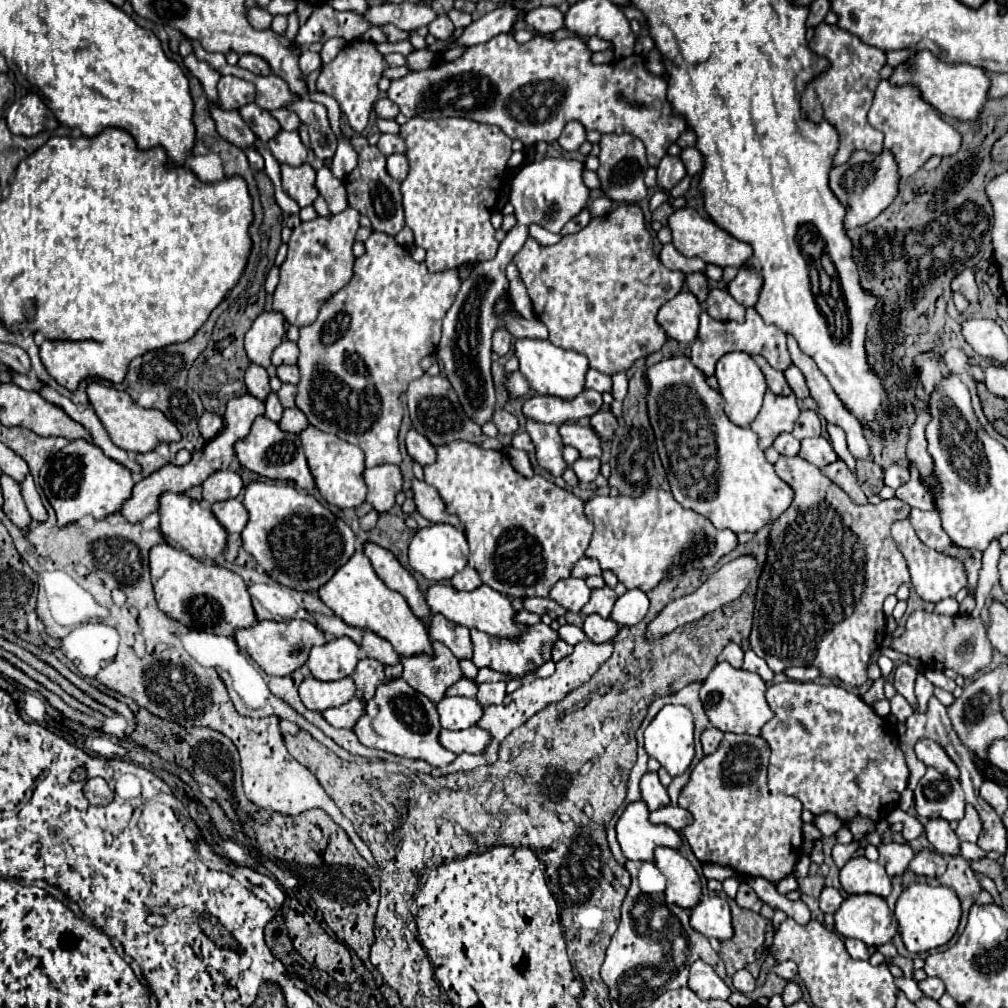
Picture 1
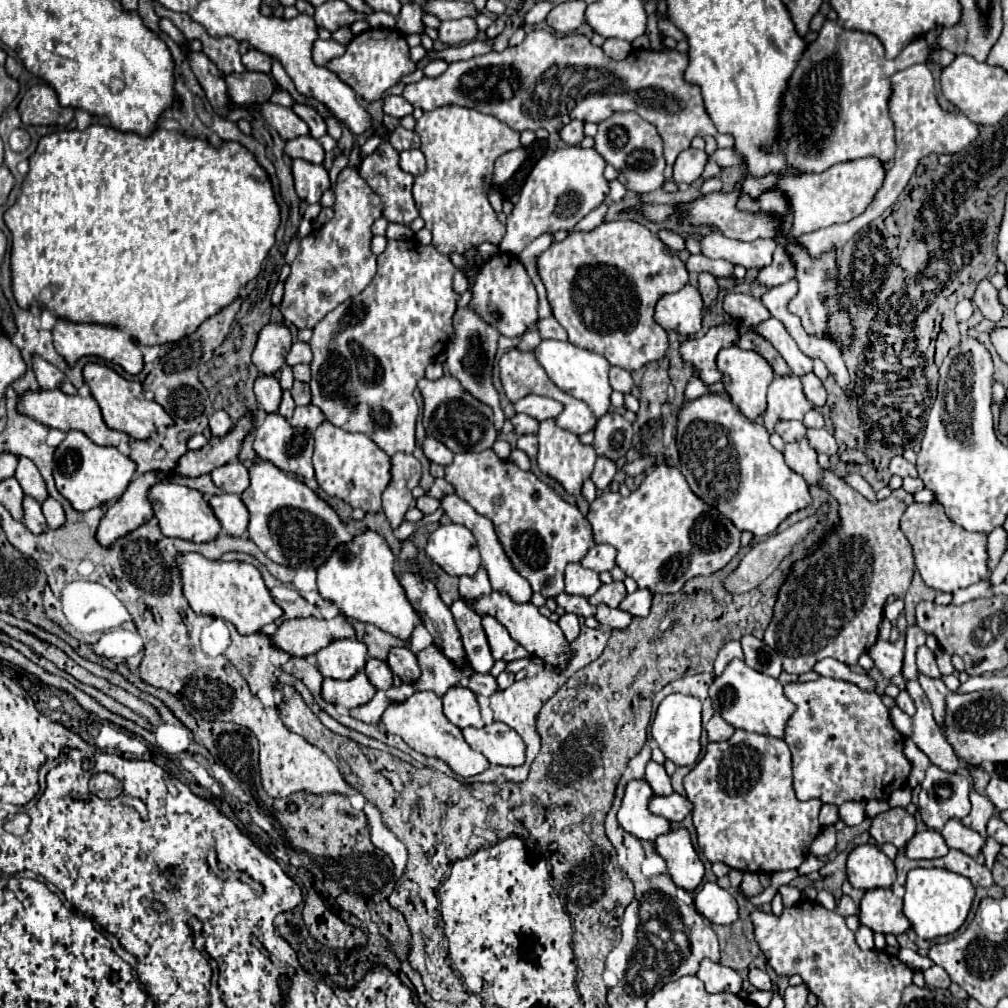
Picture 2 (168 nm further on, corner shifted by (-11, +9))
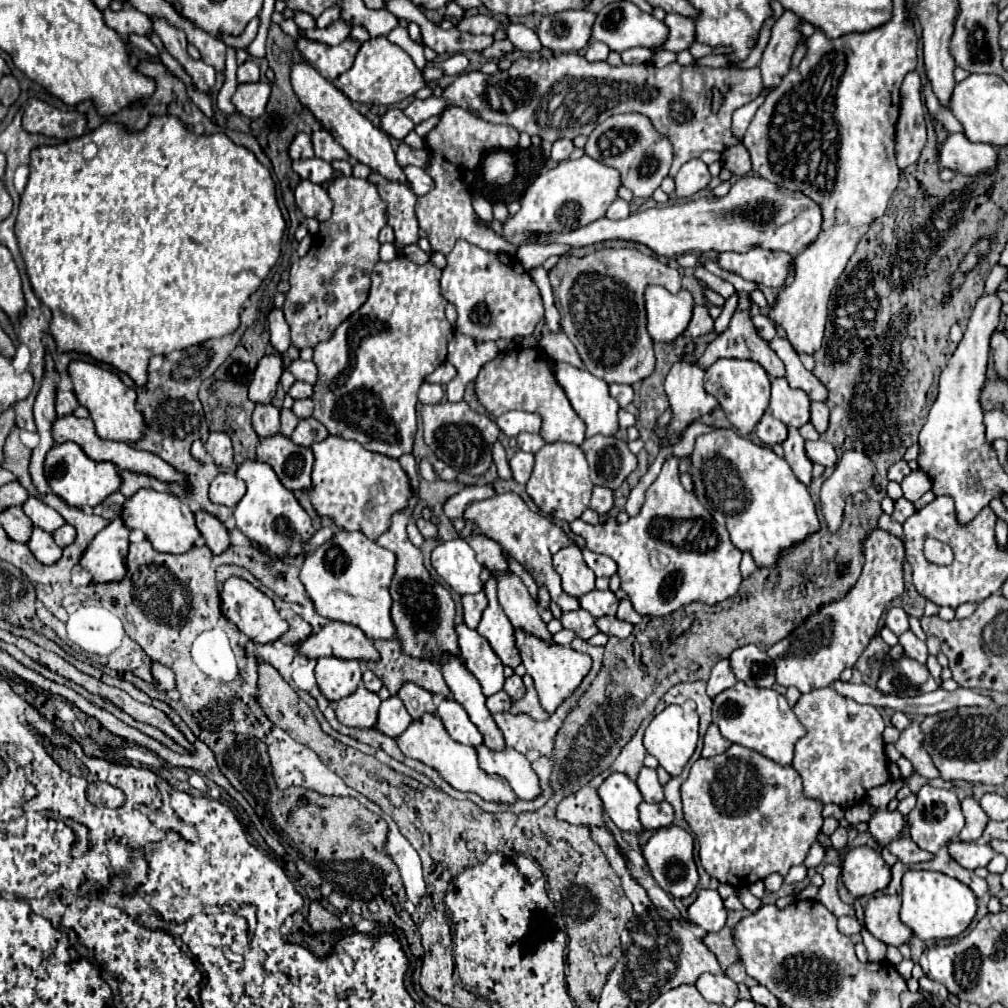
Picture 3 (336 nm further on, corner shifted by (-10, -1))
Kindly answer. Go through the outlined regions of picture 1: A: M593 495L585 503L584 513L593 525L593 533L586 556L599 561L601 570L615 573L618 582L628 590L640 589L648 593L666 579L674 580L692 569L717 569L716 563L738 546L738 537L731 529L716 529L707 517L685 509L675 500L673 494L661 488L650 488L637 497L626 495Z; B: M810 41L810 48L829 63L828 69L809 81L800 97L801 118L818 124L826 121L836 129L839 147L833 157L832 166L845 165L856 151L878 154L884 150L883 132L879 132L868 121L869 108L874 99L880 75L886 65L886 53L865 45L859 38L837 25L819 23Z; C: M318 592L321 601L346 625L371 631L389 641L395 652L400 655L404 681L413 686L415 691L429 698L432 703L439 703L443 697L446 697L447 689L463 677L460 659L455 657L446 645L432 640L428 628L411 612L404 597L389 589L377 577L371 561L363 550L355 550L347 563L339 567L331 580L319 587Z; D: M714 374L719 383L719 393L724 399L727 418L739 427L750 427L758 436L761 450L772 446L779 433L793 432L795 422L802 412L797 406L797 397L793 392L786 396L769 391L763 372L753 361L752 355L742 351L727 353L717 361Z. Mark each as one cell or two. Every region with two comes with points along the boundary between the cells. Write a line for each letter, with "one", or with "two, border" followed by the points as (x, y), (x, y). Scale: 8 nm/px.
A: one
B: one
C: two, border (429, 635), (431, 647), (429, 653), (419, 652), (410, 656), (400, 656)
D: two, border (767, 389), (764, 392), (761, 407), (749, 424), (750, 426)

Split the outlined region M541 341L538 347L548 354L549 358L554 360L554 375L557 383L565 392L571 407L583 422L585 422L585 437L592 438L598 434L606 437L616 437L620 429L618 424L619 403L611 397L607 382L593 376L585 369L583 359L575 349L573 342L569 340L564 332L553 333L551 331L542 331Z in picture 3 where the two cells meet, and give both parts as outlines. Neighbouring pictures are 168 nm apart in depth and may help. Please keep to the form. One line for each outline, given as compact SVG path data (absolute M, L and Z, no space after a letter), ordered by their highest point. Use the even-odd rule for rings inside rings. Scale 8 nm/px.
M542 331L541 341L538 347L548 354L549 358L556 362L566 362L574 368L585 369L583 359L575 349L573 342L569 340L564 332L553 333L551 331Z
M554 361L554 375L557 383L565 392L571 407L583 422L585 422L585 437L592 438L598 434L606 437L616 437L620 429L618 424L619 403L611 397L607 382L593 376L586 369L574 368L566 362Z

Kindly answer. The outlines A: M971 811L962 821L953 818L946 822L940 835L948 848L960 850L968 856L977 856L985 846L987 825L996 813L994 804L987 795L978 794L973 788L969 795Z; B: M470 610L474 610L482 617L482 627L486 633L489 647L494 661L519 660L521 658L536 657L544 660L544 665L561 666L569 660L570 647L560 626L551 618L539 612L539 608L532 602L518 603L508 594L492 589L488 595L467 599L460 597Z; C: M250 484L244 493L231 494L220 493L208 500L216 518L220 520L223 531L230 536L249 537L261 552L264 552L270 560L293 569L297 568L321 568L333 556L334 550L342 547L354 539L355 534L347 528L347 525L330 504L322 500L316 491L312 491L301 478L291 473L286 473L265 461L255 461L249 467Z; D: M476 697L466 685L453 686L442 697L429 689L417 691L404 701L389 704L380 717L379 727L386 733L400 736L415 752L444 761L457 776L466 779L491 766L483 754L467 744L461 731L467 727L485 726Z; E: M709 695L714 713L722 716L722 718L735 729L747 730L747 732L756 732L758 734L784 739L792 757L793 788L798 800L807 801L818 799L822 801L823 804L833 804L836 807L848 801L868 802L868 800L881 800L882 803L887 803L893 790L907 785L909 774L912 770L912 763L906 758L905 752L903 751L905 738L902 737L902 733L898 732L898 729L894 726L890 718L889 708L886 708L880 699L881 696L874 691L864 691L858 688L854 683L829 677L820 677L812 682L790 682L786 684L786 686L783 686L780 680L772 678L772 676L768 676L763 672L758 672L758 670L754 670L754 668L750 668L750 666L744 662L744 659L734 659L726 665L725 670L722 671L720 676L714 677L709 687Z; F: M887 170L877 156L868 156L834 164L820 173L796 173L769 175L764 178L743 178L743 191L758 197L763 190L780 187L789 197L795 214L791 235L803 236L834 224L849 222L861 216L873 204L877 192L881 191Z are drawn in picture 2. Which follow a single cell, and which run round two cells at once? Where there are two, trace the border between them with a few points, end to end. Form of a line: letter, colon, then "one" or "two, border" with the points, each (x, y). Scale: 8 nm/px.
A: two, border (960, 821), (972, 828), (984, 837)
B: two, border (482, 617), (484, 615), (491, 615), (497, 619), (505, 627), (506, 631), (530, 654)
C: two, border (241, 495), (241, 500), (249, 512), (246, 535)
D: two, border (441, 697), (444, 715), (460, 729)
E: two, border (783, 686), (783, 693), (795, 705), (793, 712), (785, 722), (783, 737)
F: one

